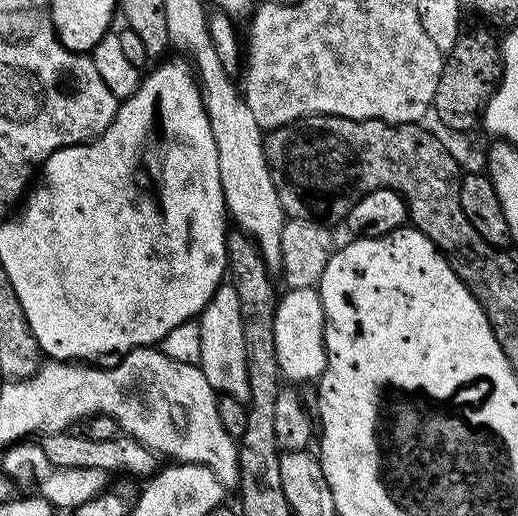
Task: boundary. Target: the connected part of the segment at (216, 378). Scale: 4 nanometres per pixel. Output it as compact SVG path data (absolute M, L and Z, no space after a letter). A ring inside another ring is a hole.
M222 284L198 316L200 323L200 371L210 380L217 395L228 395L247 403L250 396L250 376L246 376L246 347L242 341L242 312L238 292L231 284Z

